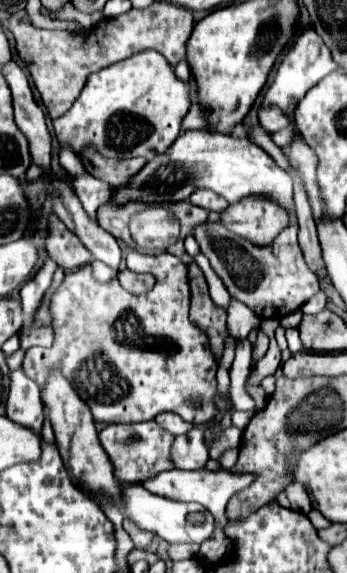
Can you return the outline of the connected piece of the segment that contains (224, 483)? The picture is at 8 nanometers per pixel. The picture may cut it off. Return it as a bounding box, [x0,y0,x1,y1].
[142,469,254,531]

